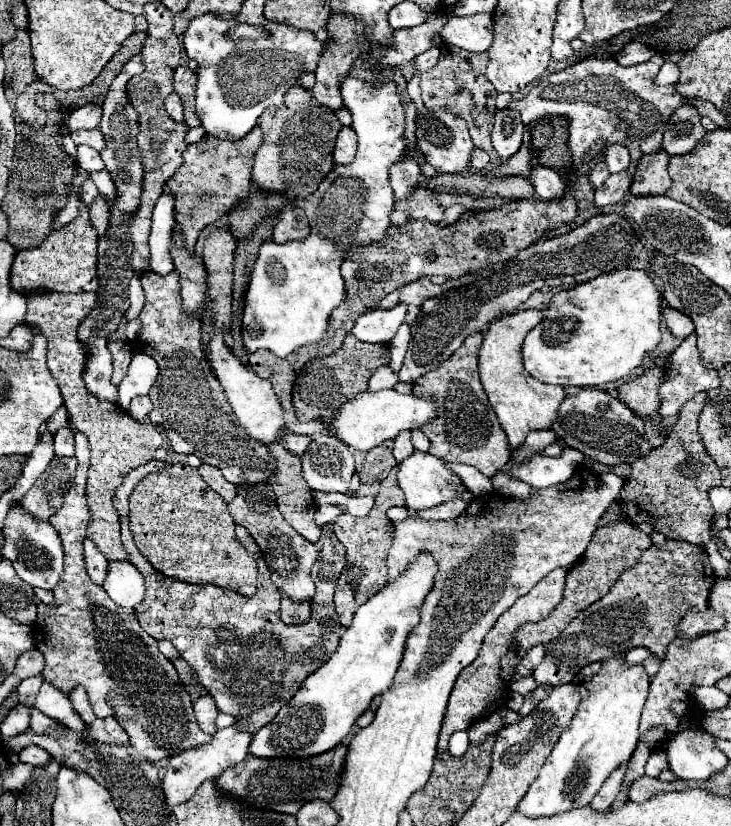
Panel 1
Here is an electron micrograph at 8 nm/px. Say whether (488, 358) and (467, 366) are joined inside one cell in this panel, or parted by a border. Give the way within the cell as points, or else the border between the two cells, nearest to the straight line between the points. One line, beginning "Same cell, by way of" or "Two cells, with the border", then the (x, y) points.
Two cells, with the border (486, 331), (481, 349), (479, 350), (479, 374), (489, 404), (493, 407), (507, 437)

